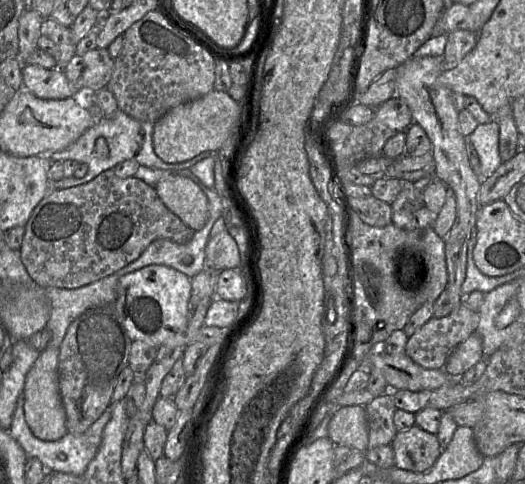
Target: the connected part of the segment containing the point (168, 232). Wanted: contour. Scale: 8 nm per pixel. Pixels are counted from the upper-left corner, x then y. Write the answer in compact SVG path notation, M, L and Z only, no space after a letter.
M113 169L103 171L85 184L55 189L34 208L24 228L19 253L29 276L40 287L66 289L79 288L114 274L135 261L156 239L186 244L194 234L165 206L153 187L135 176L120 178Z

